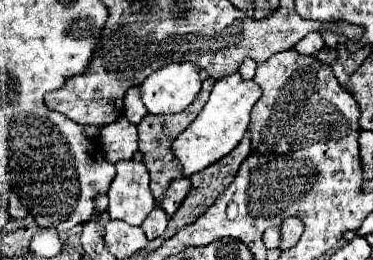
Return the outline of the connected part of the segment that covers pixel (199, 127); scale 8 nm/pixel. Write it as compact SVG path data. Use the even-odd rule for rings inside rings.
M239 73L229 75L227 79L215 81L211 97L199 117L173 141L173 153L177 161L183 167L183 175L189 177L195 171L201 171L203 167L219 161L223 155L231 153L235 145L243 139L247 127L249 127L249 115L257 99L261 97L261 91L255 81L243 81Z

